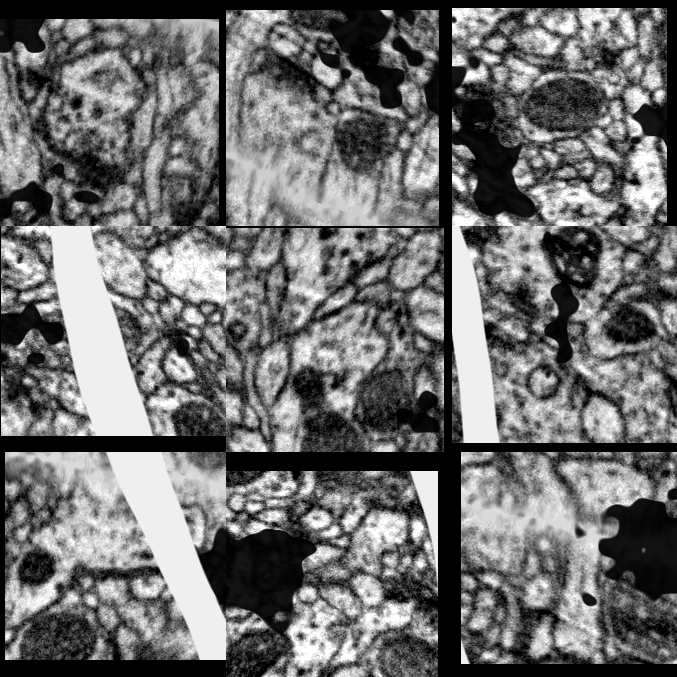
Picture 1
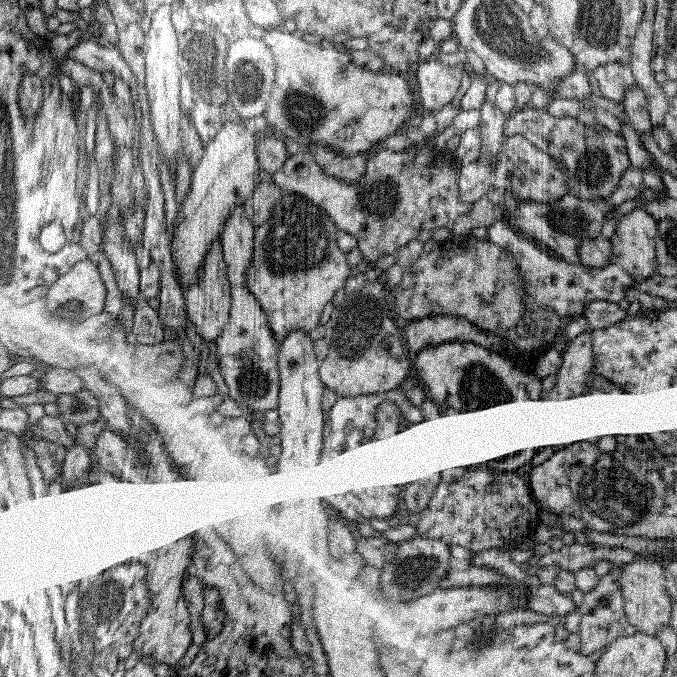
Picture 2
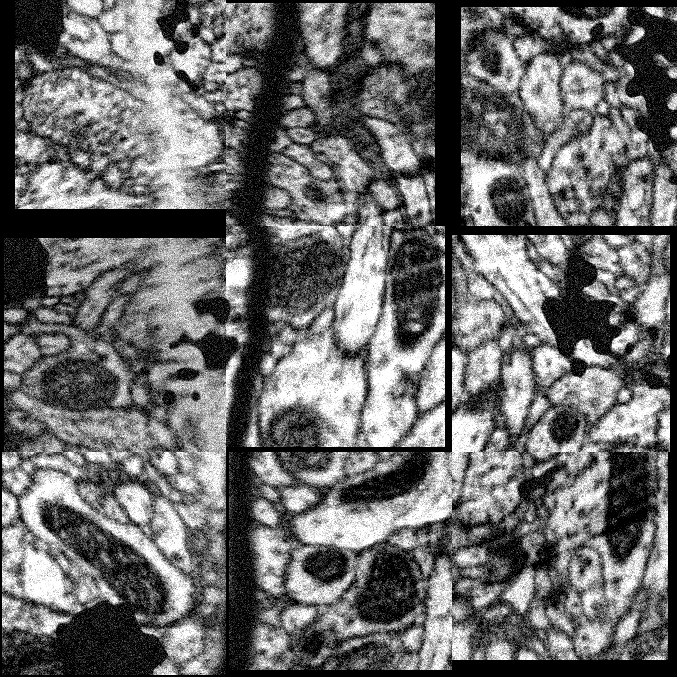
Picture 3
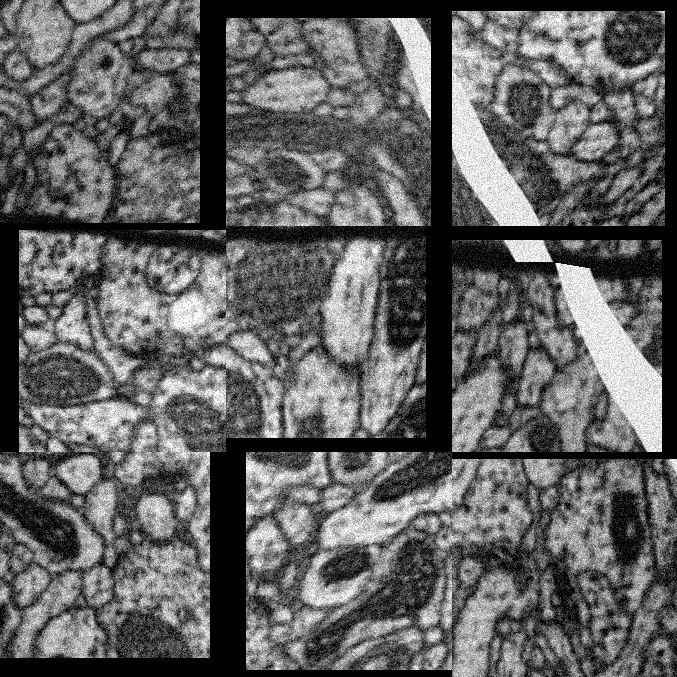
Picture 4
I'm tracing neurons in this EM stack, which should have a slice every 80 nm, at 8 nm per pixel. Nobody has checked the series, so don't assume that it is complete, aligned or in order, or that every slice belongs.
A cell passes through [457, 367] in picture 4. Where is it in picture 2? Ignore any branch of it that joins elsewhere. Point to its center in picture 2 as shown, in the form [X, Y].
[206, 304]

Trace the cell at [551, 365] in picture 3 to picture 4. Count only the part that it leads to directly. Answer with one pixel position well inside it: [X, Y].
[538, 371]

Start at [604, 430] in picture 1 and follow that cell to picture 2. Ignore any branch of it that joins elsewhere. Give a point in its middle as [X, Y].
[260, 10]

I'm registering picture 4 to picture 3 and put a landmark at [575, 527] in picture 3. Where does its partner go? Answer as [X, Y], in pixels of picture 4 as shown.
[579, 551]

